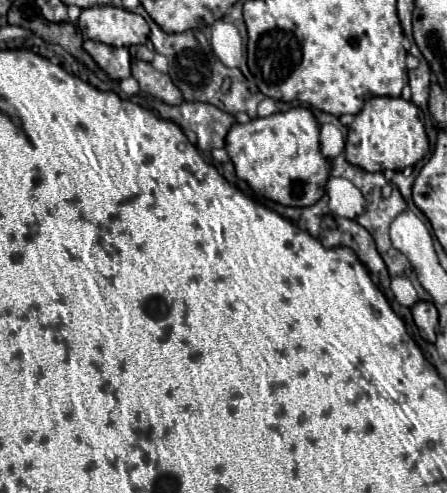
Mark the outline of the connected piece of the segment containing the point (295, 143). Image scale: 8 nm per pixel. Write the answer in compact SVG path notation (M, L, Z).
M307 108L277 112L267 118L255 118L247 124L235 124L225 140L235 172L257 194L283 206L313 206L325 194L329 162L319 150L319 124Z

